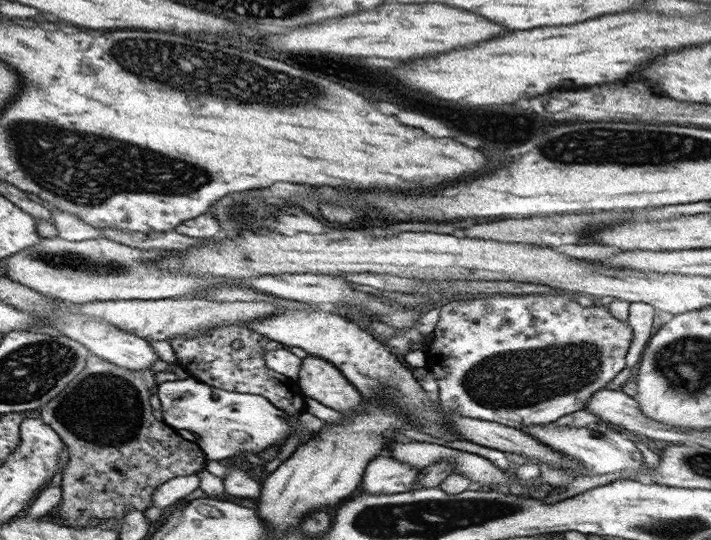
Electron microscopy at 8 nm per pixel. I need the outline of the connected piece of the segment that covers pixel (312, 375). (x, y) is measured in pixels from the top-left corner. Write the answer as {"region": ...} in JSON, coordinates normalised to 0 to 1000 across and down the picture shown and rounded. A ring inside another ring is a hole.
{"region":[[[430,657],[422,667],[416,702],[430,739],[443,741],[480,767],[509,763],[509,735],[457,665]]]}

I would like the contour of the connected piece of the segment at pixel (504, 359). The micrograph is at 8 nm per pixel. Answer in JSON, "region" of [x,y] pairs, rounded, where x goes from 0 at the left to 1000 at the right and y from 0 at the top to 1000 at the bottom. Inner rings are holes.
{"region":[[[761,544],[724,546],[724,548],[696,548],[679,552],[679,556],[651,556],[648,550],[637,552],[630,561],[616,570],[617,585],[609,607],[609,626],[599,633],[595,654],[601,659],[599,683],[615,709],[615,743],[619,756],[627,763],[646,763],[654,774],[671,774],[679,780],[698,781],[716,793],[733,794],[750,785],[771,785],[783,778],[788,770],[823,757],[826,741],[831,741],[831,730],[840,722],[851,720],[852,707],[879,681],[879,659],[889,630],[889,613],[882,594],[873,596],[855,576],[854,569],[840,559],[831,569],[820,569],[807,557],[806,548],[792,544],[792,548],[761,548]]]}

